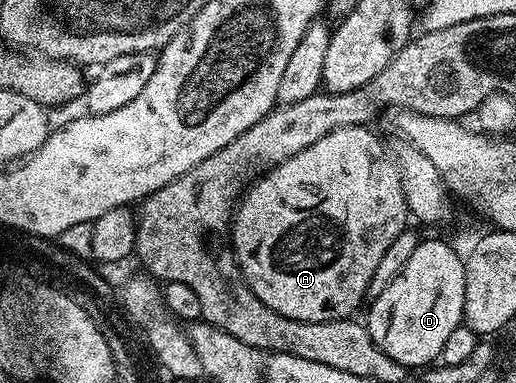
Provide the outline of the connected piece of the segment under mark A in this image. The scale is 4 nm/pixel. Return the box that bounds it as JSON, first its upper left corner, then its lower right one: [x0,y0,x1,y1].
[229,126,409,322]

